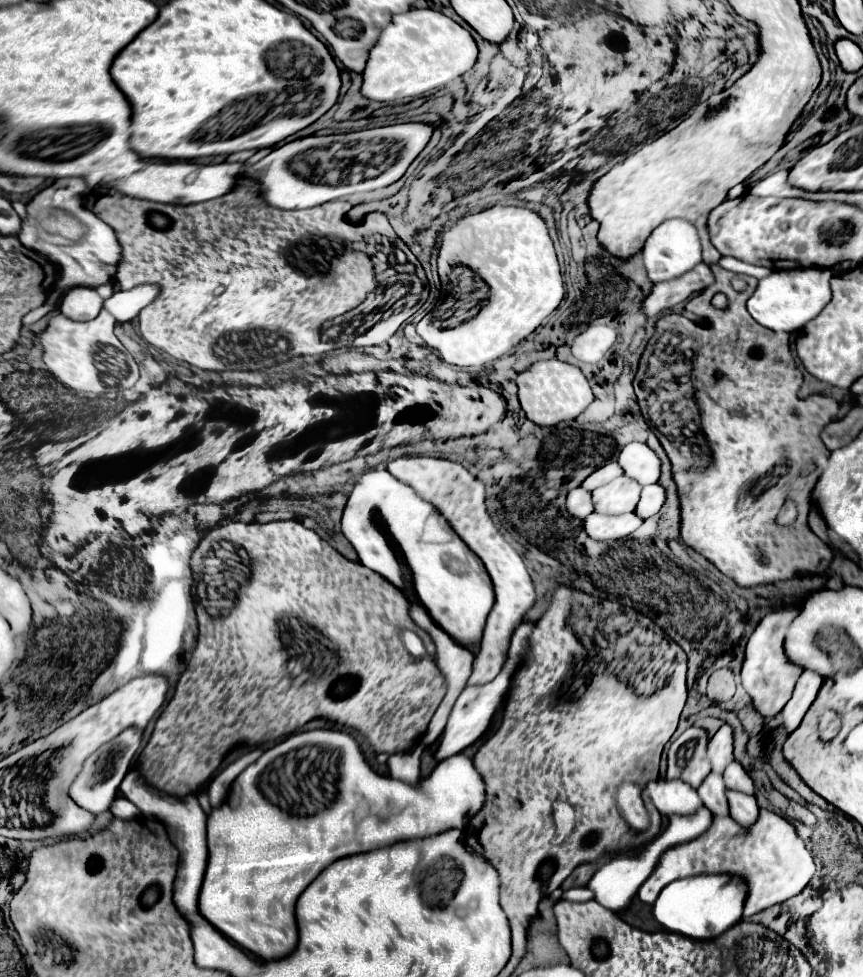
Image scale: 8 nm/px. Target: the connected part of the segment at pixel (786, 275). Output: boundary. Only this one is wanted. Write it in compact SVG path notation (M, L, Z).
M798 267L798 269L782 269L758 281L756 291L748 299L748 313L764 327L772 331L800 331L810 319L814 319L824 305L830 301L830 269L820 267Z

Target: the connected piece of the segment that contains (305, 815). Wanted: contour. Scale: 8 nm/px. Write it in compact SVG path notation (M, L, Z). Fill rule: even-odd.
M312 729L294 733L282 743L266 749L256 763L248 765L244 773L240 773L236 781L242 791L240 805L234 809L214 809L208 819L208 869L204 887L200 889L200 913L218 931L264 961L282 959L292 953L298 943L294 917L296 899L314 881L314 877L338 857L374 851L376 847L390 845L406 837L428 837L440 833L442 829L458 827L468 823L484 803L484 781L472 759L466 755L454 755L442 761L420 787L408 787L406 783L388 777L390 785L386 791L380 791L382 803L372 803L370 765L366 763L358 741L340 729ZM286 785L294 791L290 805L280 803L280 795L286 791Z

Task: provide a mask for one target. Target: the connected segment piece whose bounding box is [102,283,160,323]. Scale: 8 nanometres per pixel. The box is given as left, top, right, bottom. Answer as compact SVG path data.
M142 283L134 289L114 291L108 299L104 299L102 307L114 315L116 321L132 321L146 305L150 305L160 295L160 285Z

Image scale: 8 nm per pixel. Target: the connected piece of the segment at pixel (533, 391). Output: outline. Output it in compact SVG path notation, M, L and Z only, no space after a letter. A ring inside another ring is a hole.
M550 359L550 361L538 361L530 369L522 371L516 379L518 383L518 399L526 413L526 417L542 427L552 427L568 419L576 419L592 401L592 389L582 375L582 371L570 363Z

